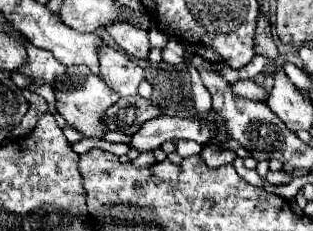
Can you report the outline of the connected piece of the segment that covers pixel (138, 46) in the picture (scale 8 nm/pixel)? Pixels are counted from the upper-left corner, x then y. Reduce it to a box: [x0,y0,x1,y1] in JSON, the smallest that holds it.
[104,23,150,59]

